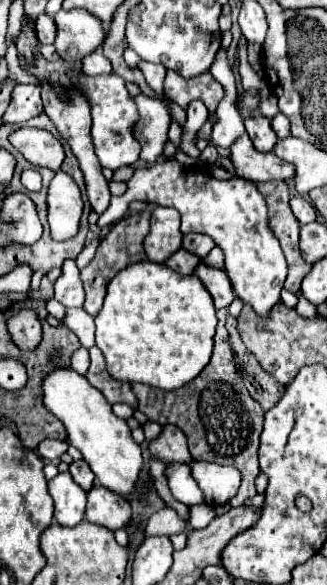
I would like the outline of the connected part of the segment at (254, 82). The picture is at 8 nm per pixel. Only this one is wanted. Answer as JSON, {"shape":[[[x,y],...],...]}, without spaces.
{"shape":[[[241,37],[237,46],[239,55],[239,73],[242,79],[244,90],[256,89],[260,90],[267,84],[266,80],[257,72],[254,71],[247,59],[248,42],[245,37]]]}

